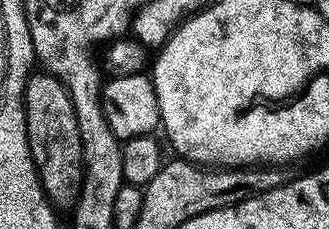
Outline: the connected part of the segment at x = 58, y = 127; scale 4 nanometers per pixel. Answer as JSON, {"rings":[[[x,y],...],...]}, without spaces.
{"rings":[[[34,73],[25,86],[25,120],[27,121],[27,144],[37,166],[37,180],[45,196],[54,208],[72,209],[81,195],[81,181],[85,177],[81,148],[79,121],[75,117],[75,105],[57,78],[48,73]]]}

